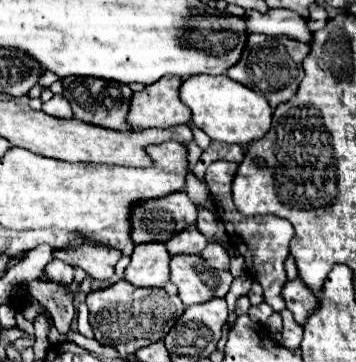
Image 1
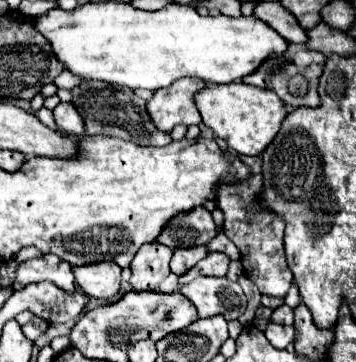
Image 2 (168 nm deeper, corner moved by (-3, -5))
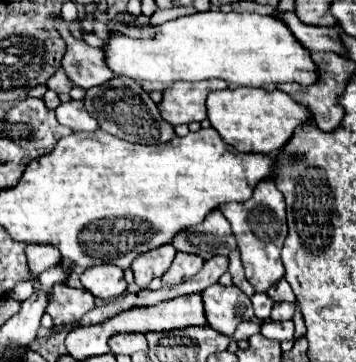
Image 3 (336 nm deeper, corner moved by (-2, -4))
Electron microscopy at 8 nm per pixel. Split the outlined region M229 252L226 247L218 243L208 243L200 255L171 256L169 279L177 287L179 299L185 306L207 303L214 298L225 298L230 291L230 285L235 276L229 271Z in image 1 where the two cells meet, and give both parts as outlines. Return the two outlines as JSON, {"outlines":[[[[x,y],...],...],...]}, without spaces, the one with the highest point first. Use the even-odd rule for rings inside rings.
{"outlines":[[[[208,243],[202,253],[200,253],[200,257],[202,257],[211,268],[229,270],[229,252],[226,247],[218,243]]],[[[174,255],[169,263],[169,279],[177,287],[179,299],[185,306],[225,298],[235,276],[229,270],[211,268],[200,255]]]]}

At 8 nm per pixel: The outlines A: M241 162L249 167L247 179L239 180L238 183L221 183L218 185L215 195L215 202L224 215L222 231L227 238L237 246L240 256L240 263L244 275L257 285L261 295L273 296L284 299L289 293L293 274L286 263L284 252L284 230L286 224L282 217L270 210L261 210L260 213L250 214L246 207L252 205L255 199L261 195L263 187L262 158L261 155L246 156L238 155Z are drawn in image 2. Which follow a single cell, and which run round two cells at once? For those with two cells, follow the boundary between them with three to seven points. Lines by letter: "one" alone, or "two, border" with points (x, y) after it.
A: one

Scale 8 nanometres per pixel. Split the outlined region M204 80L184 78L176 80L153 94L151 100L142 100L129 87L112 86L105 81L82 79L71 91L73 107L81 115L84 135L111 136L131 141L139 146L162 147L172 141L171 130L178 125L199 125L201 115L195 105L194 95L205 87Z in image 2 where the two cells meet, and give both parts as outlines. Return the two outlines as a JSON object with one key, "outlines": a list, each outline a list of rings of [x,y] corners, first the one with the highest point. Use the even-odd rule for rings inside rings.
{"outlines":[[[[184,78],[160,88],[146,102],[147,114],[154,128],[171,133],[178,125],[199,125],[201,115],[195,105],[194,95],[205,87],[204,80]]],[[[82,79],[71,91],[73,107],[81,115],[84,123],[84,135],[111,136],[131,141],[139,146],[162,147],[172,141],[170,133],[154,128],[146,110],[146,100],[142,100],[129,87],[112,86],[105,81]]]]}

